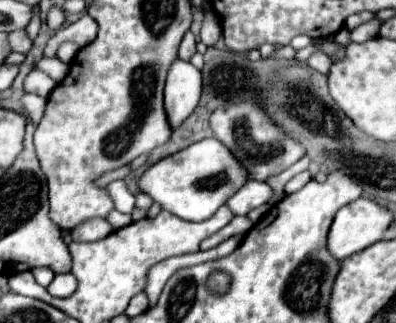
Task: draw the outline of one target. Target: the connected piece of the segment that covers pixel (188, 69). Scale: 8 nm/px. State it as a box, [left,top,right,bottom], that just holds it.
[164,58,202,128]

